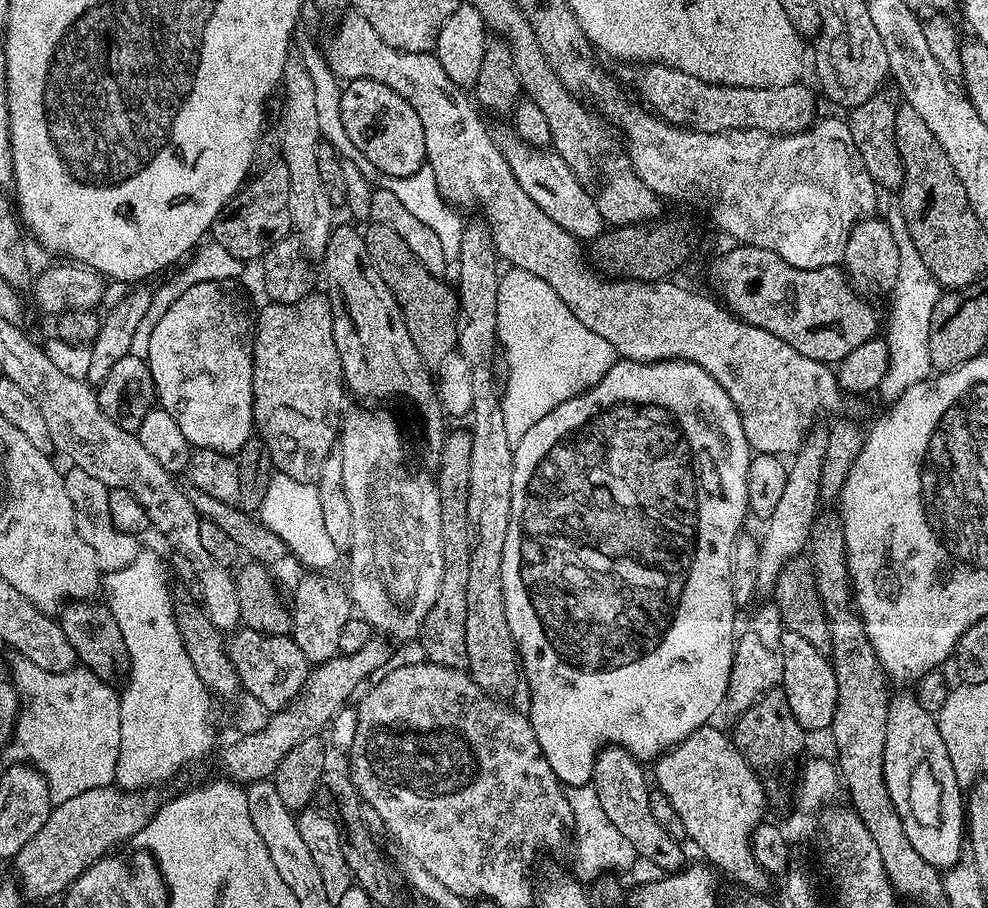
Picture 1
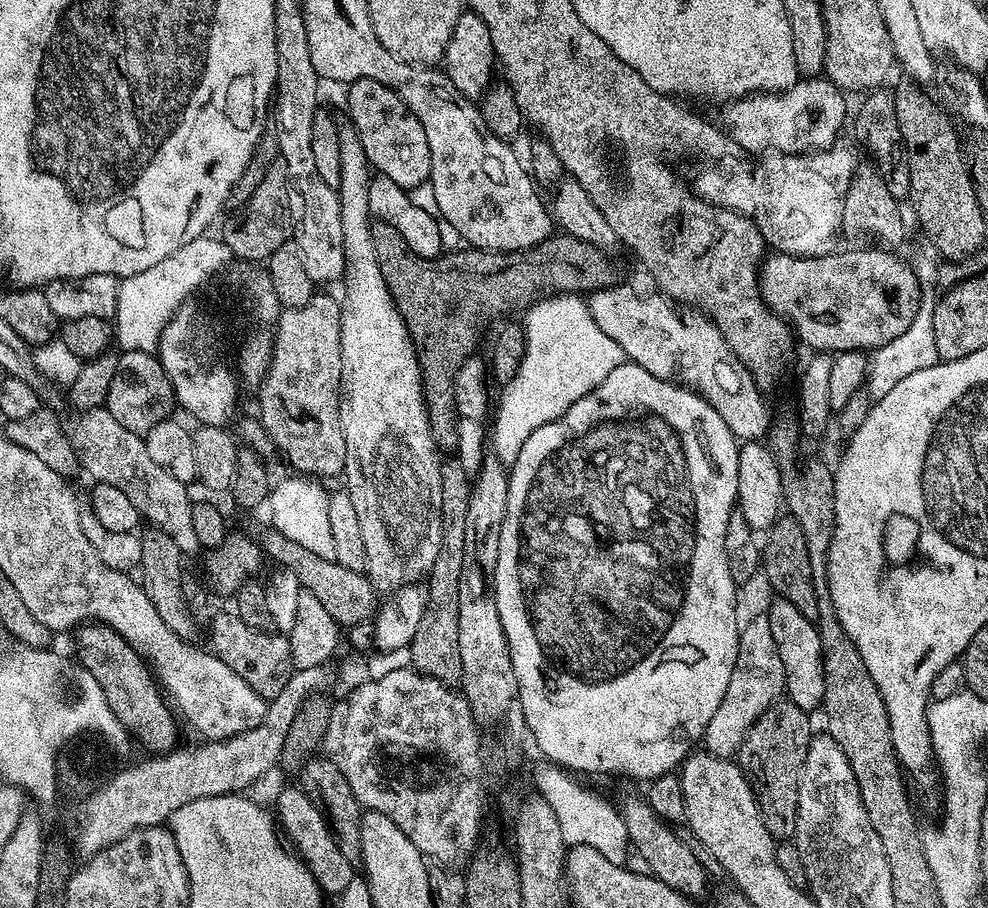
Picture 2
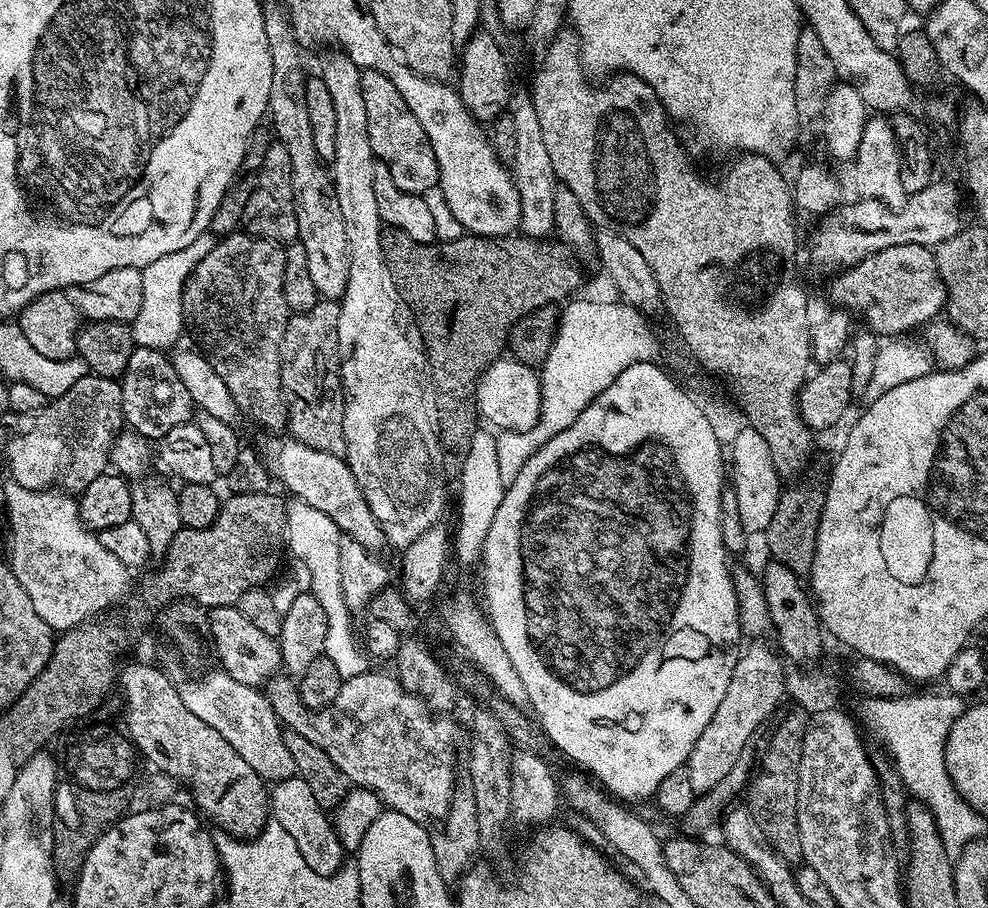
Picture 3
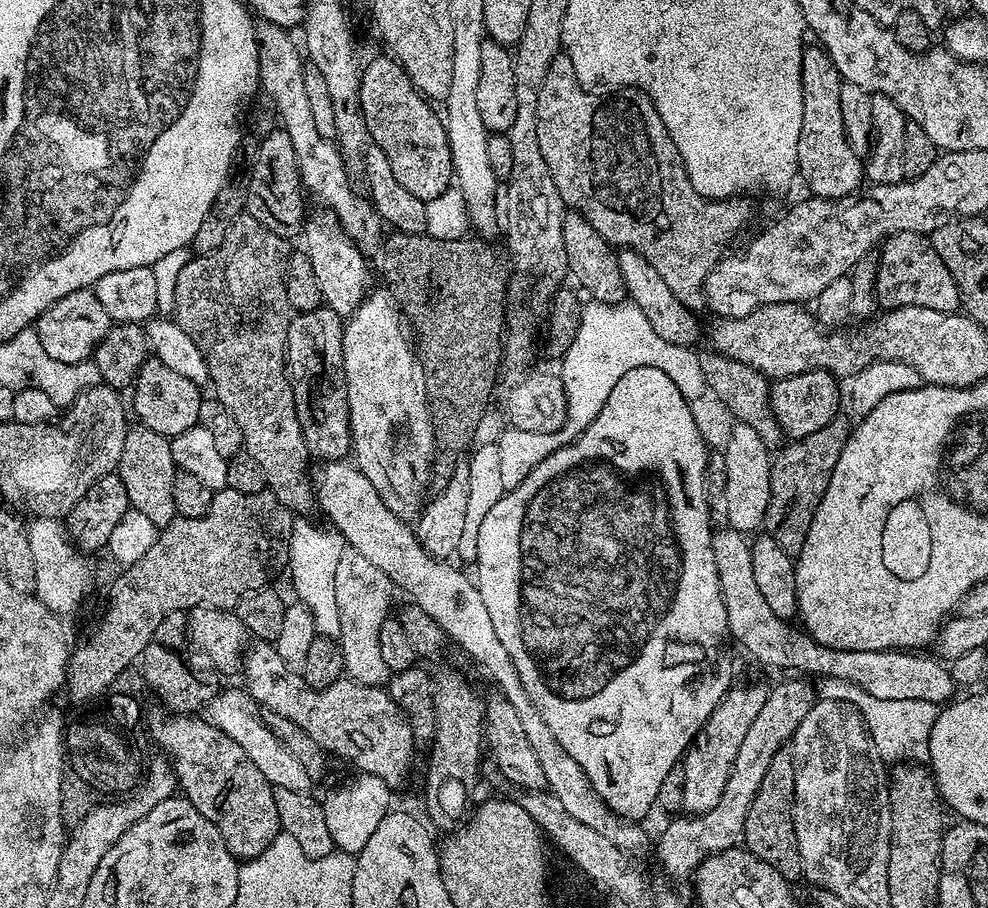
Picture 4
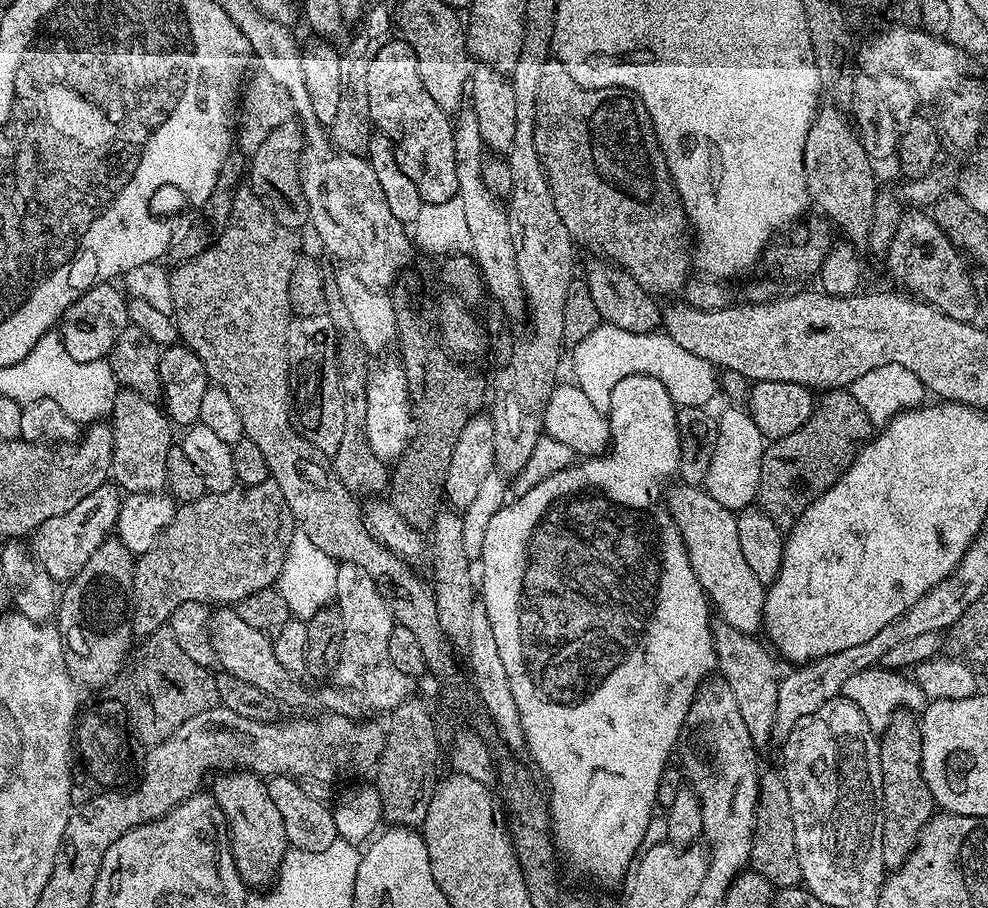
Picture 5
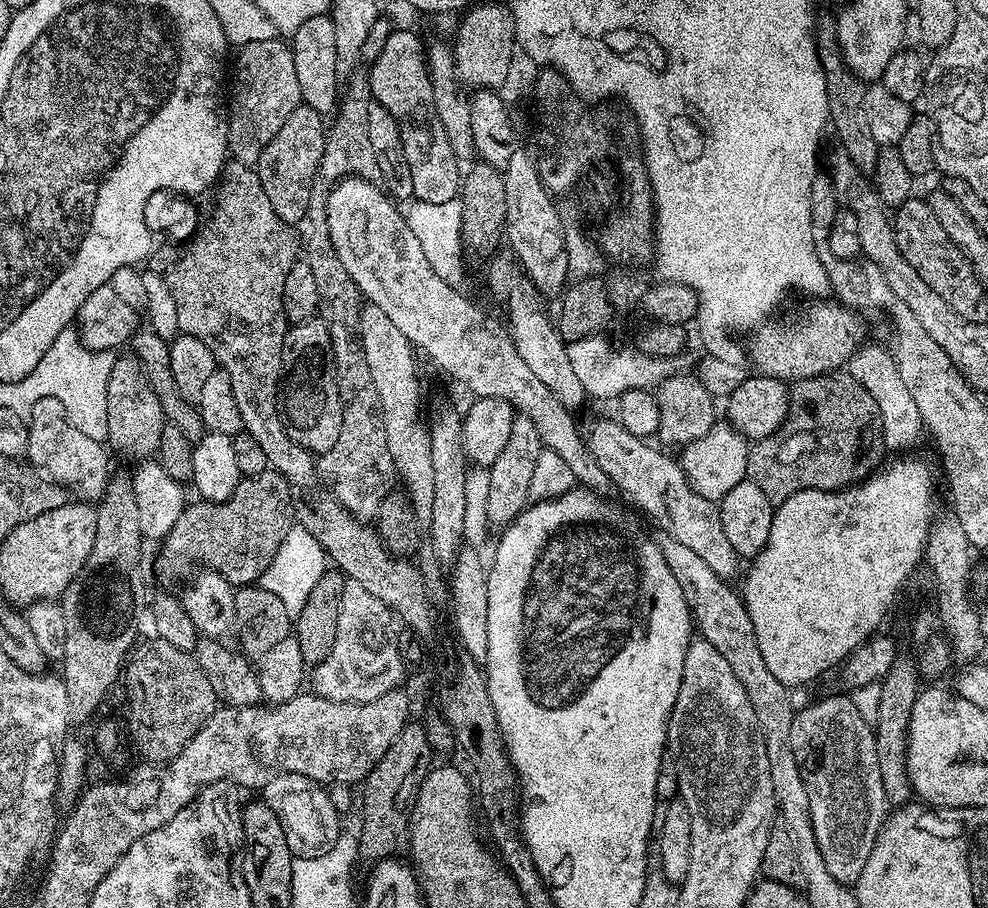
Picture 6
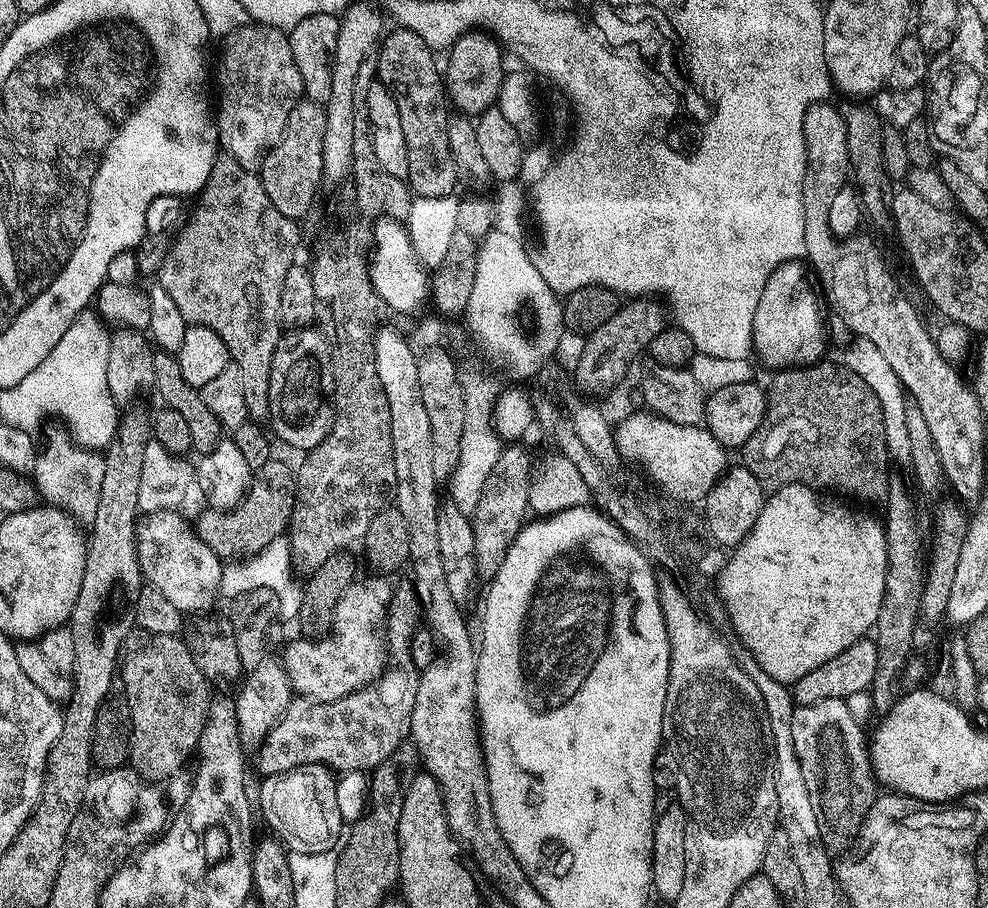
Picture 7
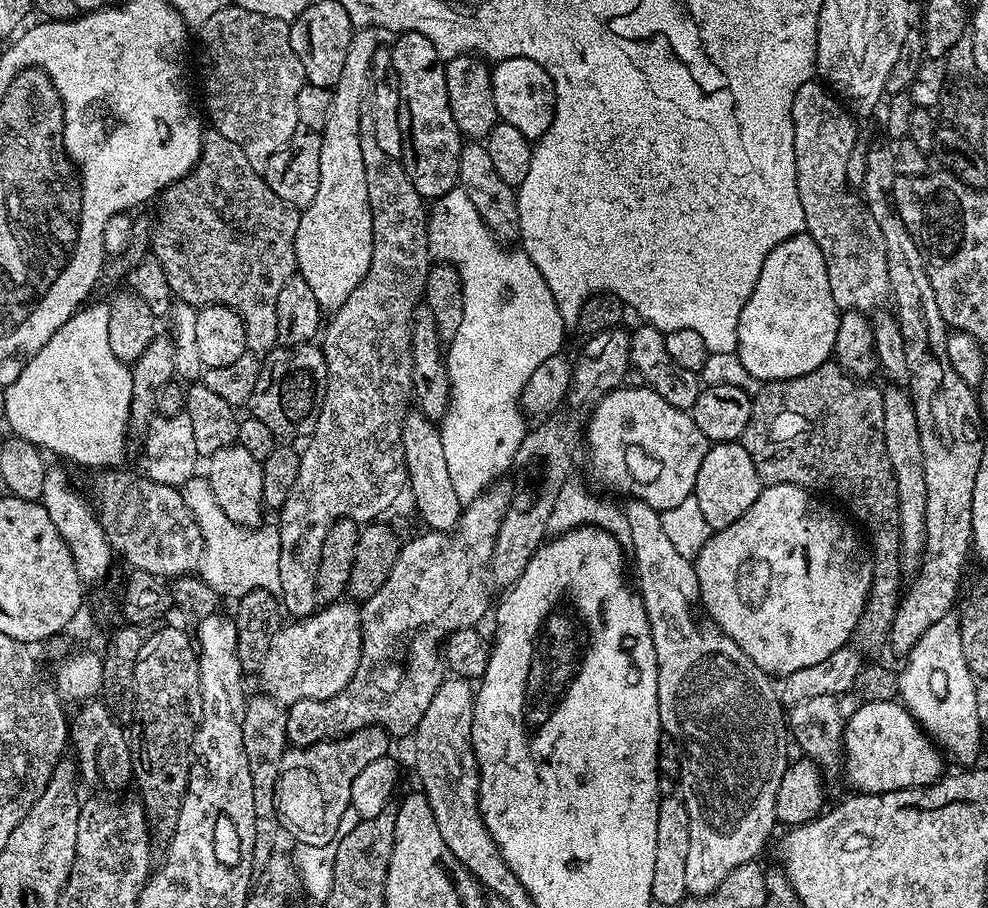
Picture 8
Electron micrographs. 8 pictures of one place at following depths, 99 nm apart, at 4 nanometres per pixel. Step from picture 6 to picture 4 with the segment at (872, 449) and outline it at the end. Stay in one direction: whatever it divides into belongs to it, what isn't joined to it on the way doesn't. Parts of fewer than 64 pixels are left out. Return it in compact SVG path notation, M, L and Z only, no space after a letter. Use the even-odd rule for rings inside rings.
M837 418L822 426L822 430L806 434L806 438L785 443L771 457L770 502L766 506L762 528L790 557L800 554L800 543L806 538L806 530L810 530L810 522L818 510L818 502L826 494L826 486L830 486L834 466L838 466L849 431L850 424Z

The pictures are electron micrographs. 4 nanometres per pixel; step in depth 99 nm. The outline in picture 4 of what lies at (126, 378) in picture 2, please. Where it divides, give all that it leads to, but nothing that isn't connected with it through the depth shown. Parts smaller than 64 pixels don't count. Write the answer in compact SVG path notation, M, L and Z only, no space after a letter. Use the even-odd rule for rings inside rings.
M149 358L144 361L144 365L136 372L135 381L130 389L132 395L132 404L130 400L130 408L143 427L154 430L158 434L166 437L177 436L182 434L182 430L190 430L195 424L200 423L200 401L202 399L201 385L190 382L190 378L184 378L182 374L178 374L175 370L170 370L170 366L164 365L161 360Z

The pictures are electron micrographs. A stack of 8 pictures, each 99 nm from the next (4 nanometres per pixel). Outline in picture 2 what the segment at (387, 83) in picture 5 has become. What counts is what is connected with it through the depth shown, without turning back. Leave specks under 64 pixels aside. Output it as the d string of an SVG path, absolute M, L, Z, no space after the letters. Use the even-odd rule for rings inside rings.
M358 78L347 85L348 112L352 115L351 127L356 129L362 142L362 150L366 154L369 165L379 175L394 178L398 186L409 190L416 187L416 160L428 159L428 143L426 130L414 118L412 111L398 98L393 88L387 88L382 82L374 82L374 78Z

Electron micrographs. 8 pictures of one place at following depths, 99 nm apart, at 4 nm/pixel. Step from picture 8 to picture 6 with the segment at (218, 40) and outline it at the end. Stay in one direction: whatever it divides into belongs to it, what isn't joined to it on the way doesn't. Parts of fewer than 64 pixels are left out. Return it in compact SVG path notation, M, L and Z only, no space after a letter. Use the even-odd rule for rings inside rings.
M283 39L250 42L237 52L240 53L236 56L236 77L232 80L232 105L227 105L226 108L228 150L231 159L254 166L262 150L266 150L270 138L282 130L282 122L286 122L286 118L290 118L290 114L294 114L294 110L302 103L298 90L298 73L294 70L291 47Z

